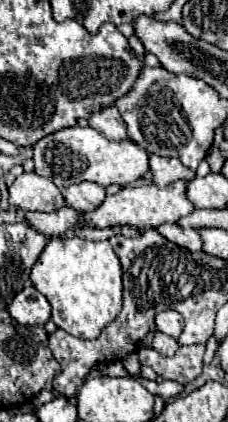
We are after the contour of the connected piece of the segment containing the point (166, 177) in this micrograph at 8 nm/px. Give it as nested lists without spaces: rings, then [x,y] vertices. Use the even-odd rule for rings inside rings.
[[[152,155],[150,157],[150,169],[154,173],[154,185],[156,187],[164,187],[172,181],[192,181],[196,177],[196,173],[188,167],[184,167],[178,159],[172,157],[158,157]]]

